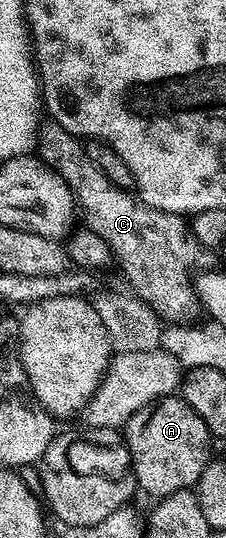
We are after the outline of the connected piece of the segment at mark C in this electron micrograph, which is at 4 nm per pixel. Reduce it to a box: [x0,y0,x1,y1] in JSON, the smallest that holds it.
[36,119,199,323]

